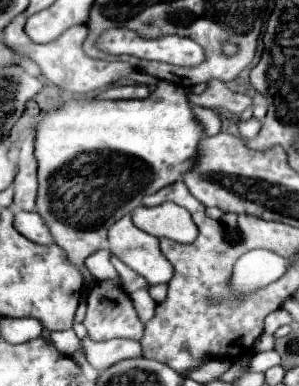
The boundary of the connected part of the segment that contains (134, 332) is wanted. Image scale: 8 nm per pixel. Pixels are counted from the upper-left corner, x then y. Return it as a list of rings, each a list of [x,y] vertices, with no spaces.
[[[102,280],[92,286],[88,292],[88,312],[84,318],[84,326],[88,330],[88,336],[96,342],[112,340],[112,338],[128,338],[128,340],[142,340],[144,336],[144,324],[140,322],[136,308],[130,300],[130,296],[122,288],[122,280]]]

